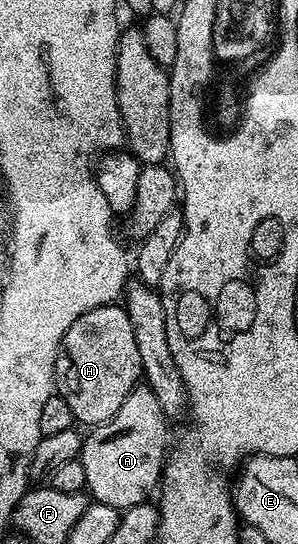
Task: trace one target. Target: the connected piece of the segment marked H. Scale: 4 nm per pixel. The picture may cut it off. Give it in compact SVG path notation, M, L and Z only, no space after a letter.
M124 305L91 308L91 312L83 312L83 316L79 316L79 320L75 320L71 328L67 328L61 341L61 350L57 353L55 386L59 391L59 397L67 400L74 419L82 427L102 426L107 420L111 420L111 416L119 412L123 400L127 400L129 393L139 385L142 378L139 344L135 344L135 328L131 328L131 320L127 316Z

